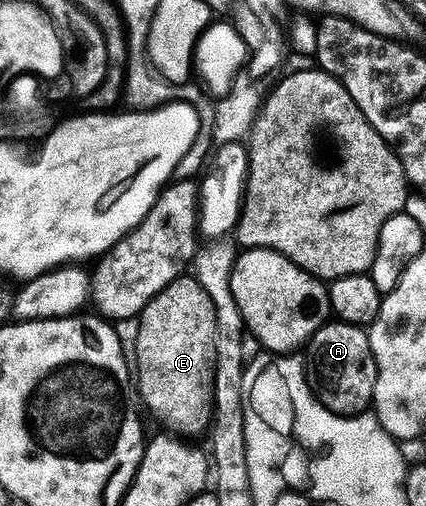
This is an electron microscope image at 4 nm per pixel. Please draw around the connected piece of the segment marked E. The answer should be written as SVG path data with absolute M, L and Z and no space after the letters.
M192 274L176 276L147 302L136 326L135 388L140 403L149 407L170 433L193 438L189 436L205 432L214 418L213 374L217 360L216 310L207 291Z

